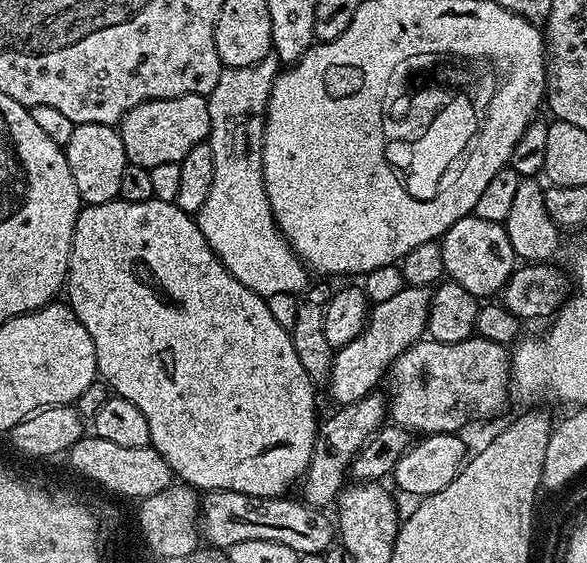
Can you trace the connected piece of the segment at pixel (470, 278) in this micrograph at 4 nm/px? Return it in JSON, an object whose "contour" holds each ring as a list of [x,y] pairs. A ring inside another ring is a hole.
{"contour":[[[473,216],[461,218],[442,235],[440,245],[449,281],[460,284],[479,300],[497,295],[516,269],[512,240],[508,240],[508,232],[501,222],[480,220]]]}

